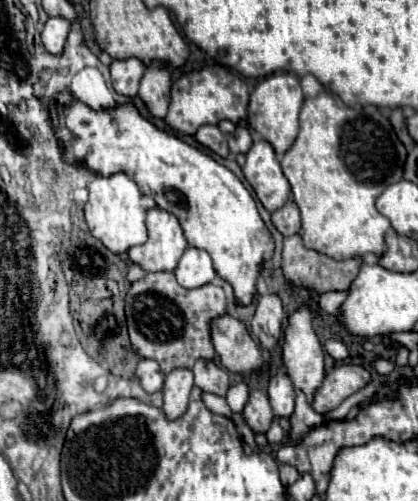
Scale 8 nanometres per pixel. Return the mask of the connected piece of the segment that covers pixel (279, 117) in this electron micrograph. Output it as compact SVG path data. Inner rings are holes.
M274 73L262 79L252 95L250 95L250 105L248 105L248 121L254 131L258 131L276 151L276 155L284 155L290 145L294 143L298 135L298 113L302 109L304 95L300 89L300 81L292 73Z

